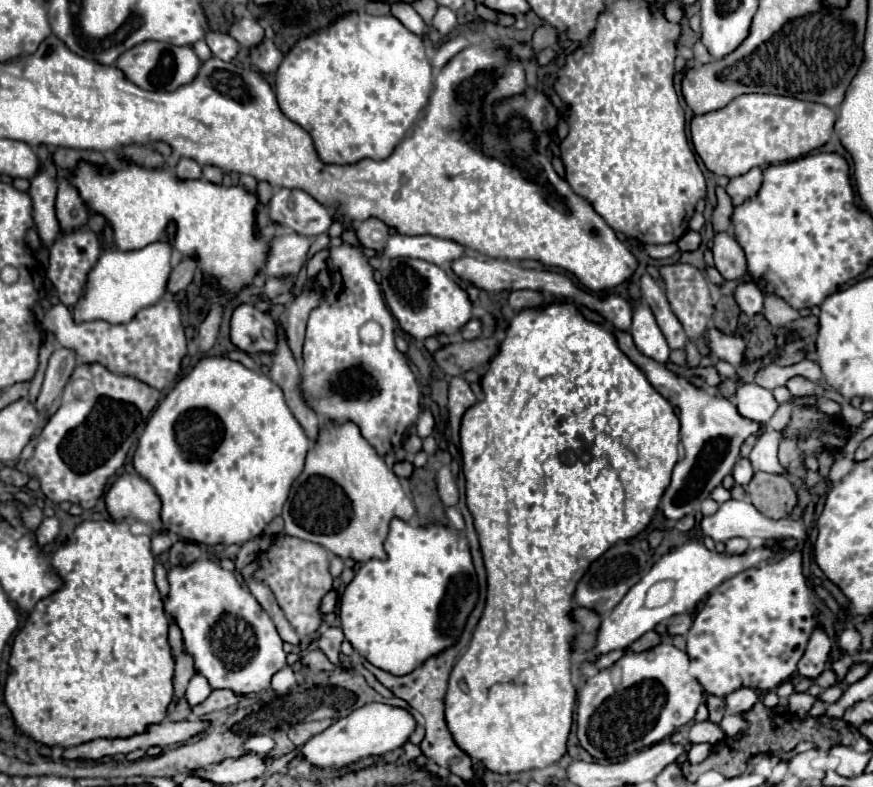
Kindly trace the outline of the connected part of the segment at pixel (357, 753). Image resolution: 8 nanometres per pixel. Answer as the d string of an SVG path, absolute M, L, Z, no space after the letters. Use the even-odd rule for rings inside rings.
M373 702L373 704L367 704L367 706L351 712L345 718L339 718L327 730L323 730L321 734L307 740L301 746L299 754L313 768L341 770L353 762L365 760L369 756L383 756L387 752L393 752L395 748L401 748L409 740L409 736L415 732L415 728L417 728L417 720L409 710Z

